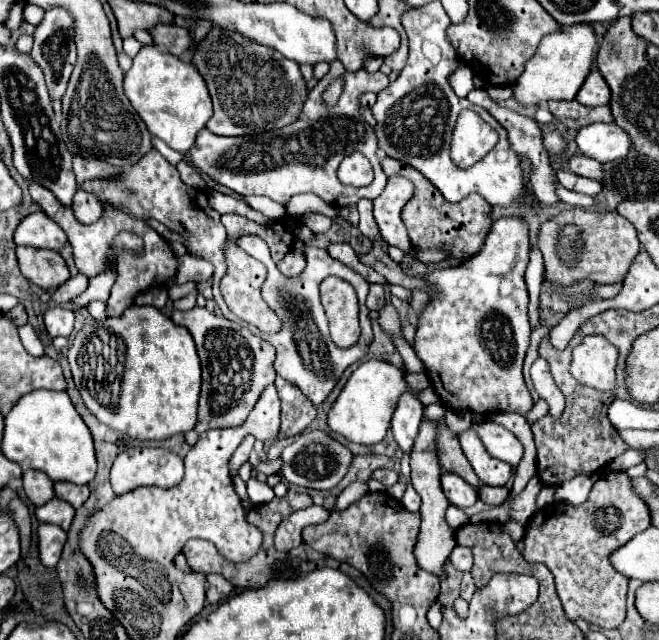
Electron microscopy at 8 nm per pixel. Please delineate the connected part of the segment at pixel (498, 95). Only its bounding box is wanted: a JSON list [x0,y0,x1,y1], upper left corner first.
[486,87,512,103]

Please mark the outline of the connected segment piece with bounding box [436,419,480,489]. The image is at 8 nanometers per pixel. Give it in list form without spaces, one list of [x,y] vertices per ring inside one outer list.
[[[440,419],[440,433],[436,435],[436,453],[438,453],[438,461],[440,467],[444,467],[450,473],[460,475],[462,479],[466,479],[470,485],[474,485],[476,489],[480,487],[476,473],[472,471],[468,459],[464,457],[460,443],[458,443],[458,435],[452,433],[446,427],[446,421]]]

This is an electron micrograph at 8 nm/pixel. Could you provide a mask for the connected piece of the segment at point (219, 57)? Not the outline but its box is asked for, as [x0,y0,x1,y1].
[194,27,308,135]

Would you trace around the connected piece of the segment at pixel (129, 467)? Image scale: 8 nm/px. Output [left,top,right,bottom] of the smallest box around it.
[110,447,184,495]

